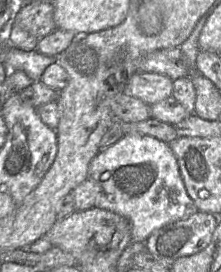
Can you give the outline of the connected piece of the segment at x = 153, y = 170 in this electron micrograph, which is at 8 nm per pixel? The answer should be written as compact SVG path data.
M126 133L115 144L102 149L90 162L88 179L100 187L94 207L128 219L135 242L145 242L155 230L198 211L187 193L171 147L149 135Z

